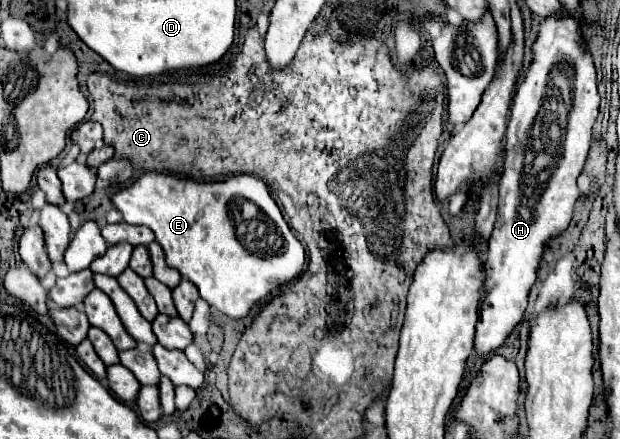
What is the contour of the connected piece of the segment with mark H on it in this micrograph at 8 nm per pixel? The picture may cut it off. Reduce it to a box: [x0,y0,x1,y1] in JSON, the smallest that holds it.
[474,17,600,357]

